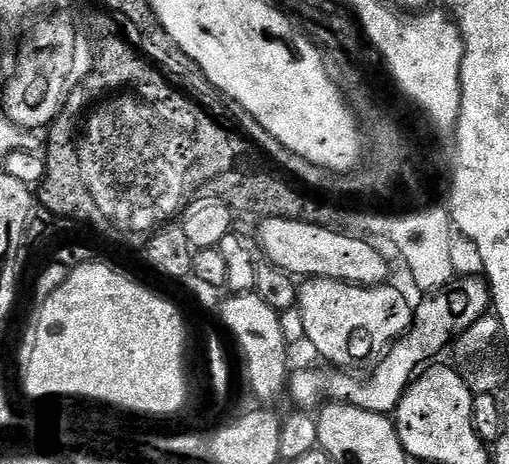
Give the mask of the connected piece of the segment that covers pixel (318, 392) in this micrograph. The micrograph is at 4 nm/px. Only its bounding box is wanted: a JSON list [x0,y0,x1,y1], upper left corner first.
[288,277,491,415]

